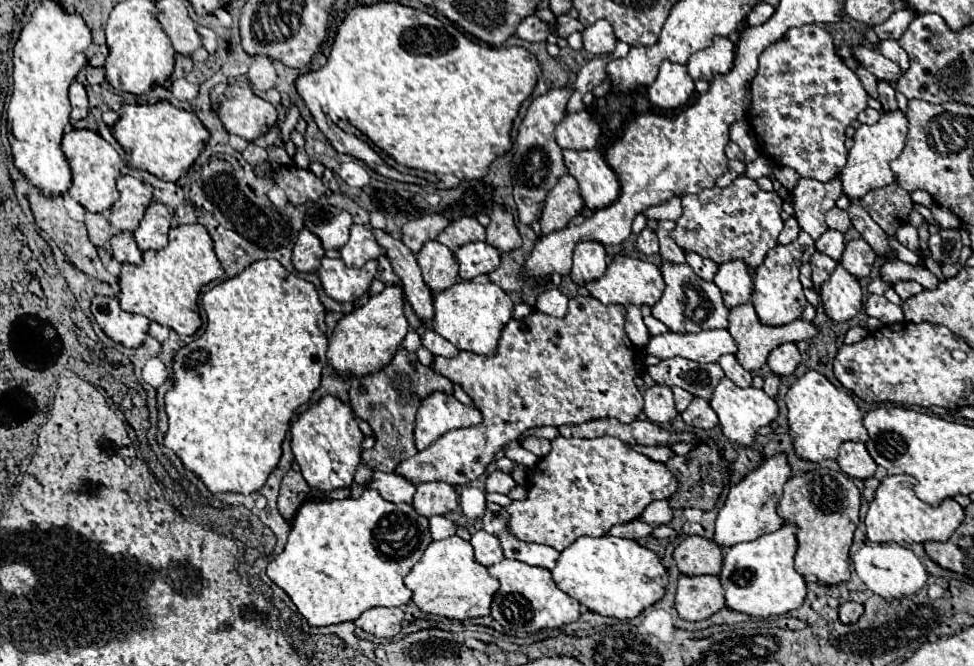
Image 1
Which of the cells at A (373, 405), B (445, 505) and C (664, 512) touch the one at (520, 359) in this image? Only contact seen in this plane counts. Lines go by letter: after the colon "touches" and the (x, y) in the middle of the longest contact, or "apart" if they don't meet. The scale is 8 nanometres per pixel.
A: touches (442, 375)
B: touches (441, 480)
C: apart

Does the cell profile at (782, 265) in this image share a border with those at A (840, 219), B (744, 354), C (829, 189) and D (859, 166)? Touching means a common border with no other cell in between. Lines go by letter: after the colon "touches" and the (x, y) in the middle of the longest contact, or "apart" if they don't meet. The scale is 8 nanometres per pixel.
A: apart
B: touches (767, 323)
C: touches (808, 234)
D: apart

